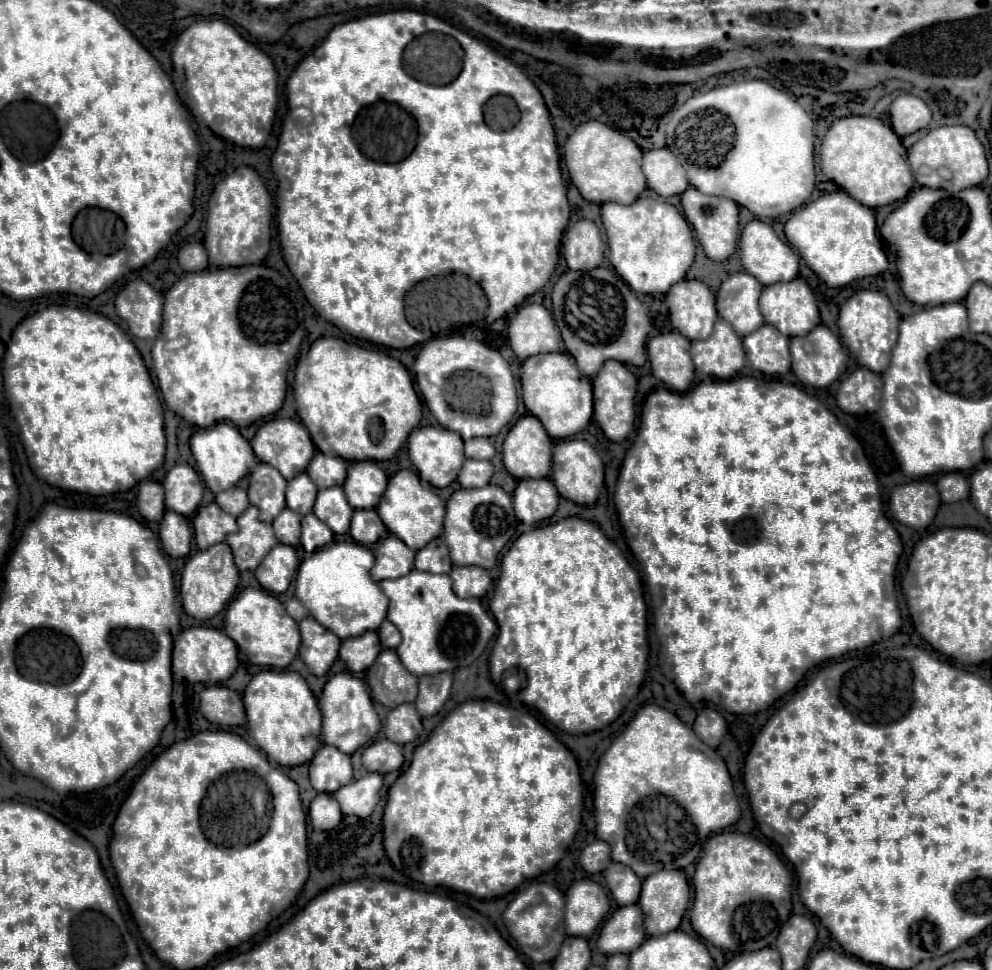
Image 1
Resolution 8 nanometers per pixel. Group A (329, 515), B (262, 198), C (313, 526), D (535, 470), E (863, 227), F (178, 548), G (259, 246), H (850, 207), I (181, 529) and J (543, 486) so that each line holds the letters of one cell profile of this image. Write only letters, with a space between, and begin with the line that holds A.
A
B G
C
D
E H
F I
J

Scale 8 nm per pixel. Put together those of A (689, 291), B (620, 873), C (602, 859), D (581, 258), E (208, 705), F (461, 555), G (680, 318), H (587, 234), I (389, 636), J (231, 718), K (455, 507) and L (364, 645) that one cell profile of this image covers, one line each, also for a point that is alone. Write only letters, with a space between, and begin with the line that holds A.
A G
B
C
D H
E J
F K
I
L

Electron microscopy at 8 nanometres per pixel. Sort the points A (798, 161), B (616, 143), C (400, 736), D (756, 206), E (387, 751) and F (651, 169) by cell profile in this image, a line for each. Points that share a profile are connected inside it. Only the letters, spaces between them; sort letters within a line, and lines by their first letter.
A D
B
C
E
F

